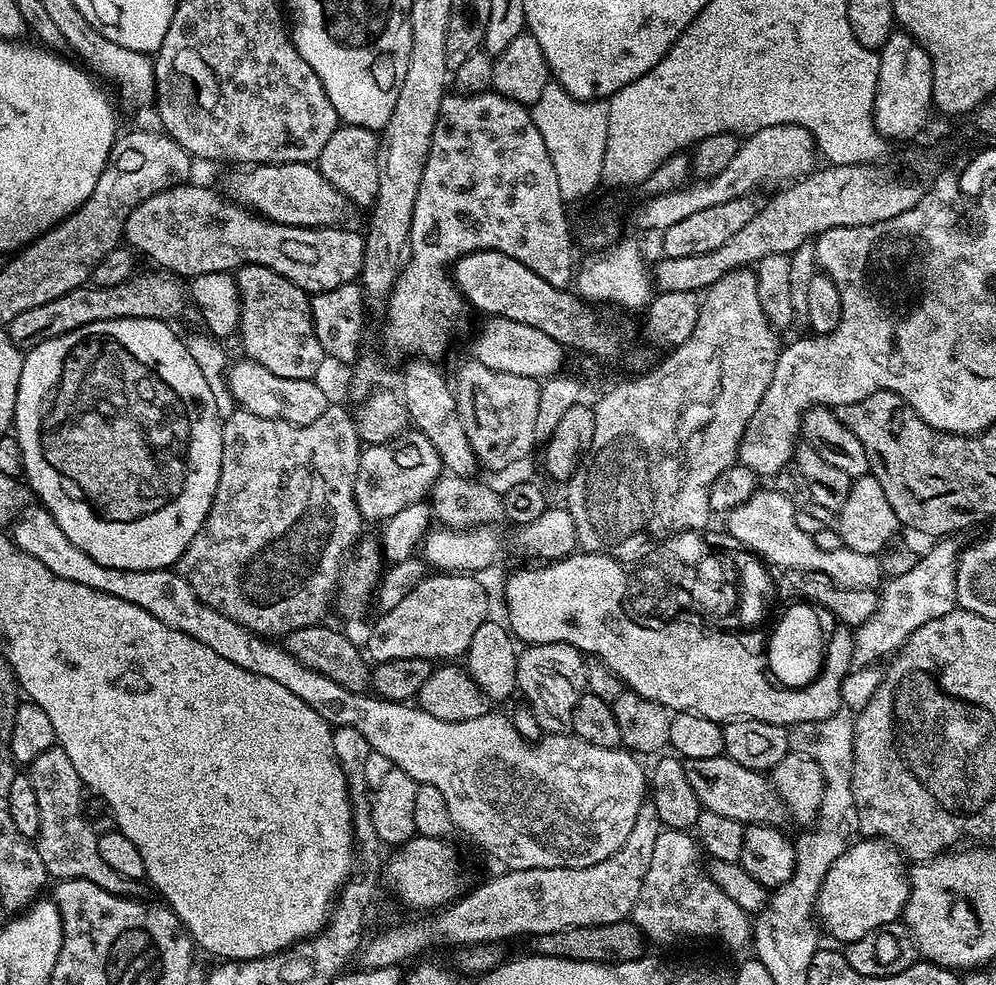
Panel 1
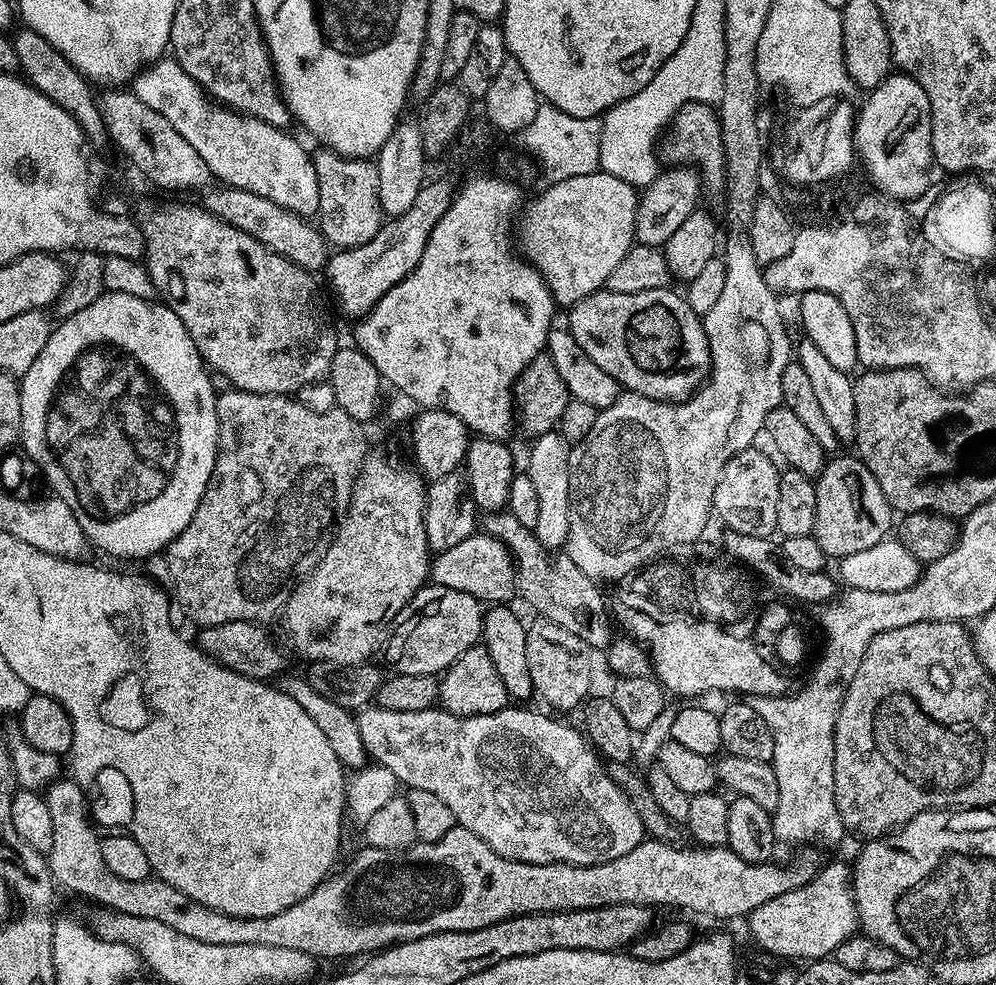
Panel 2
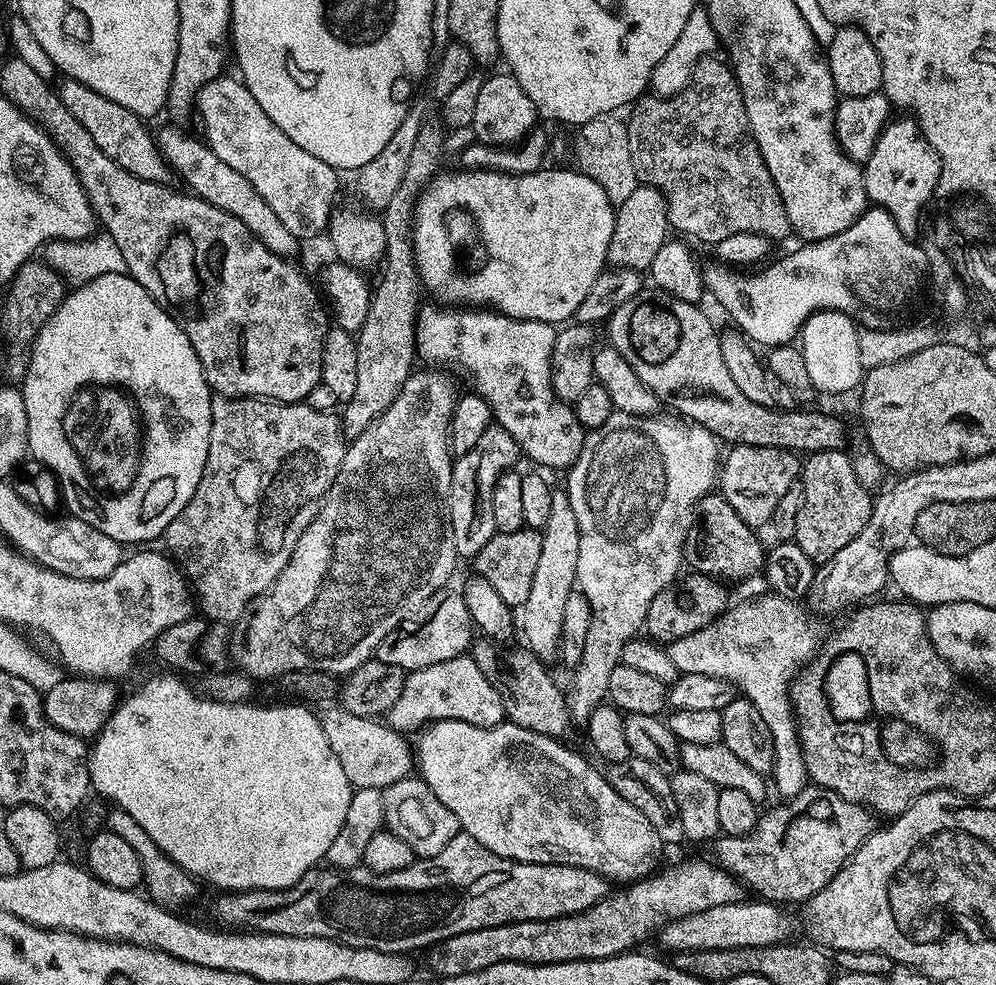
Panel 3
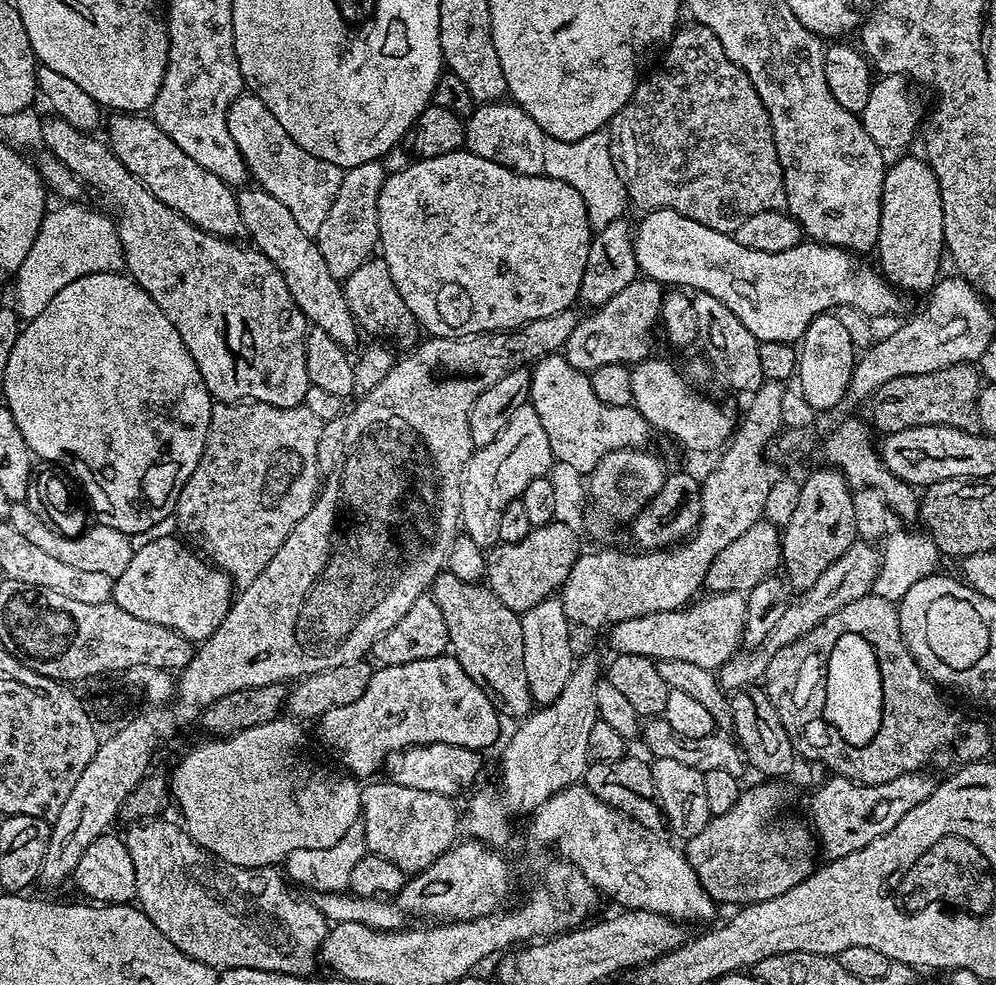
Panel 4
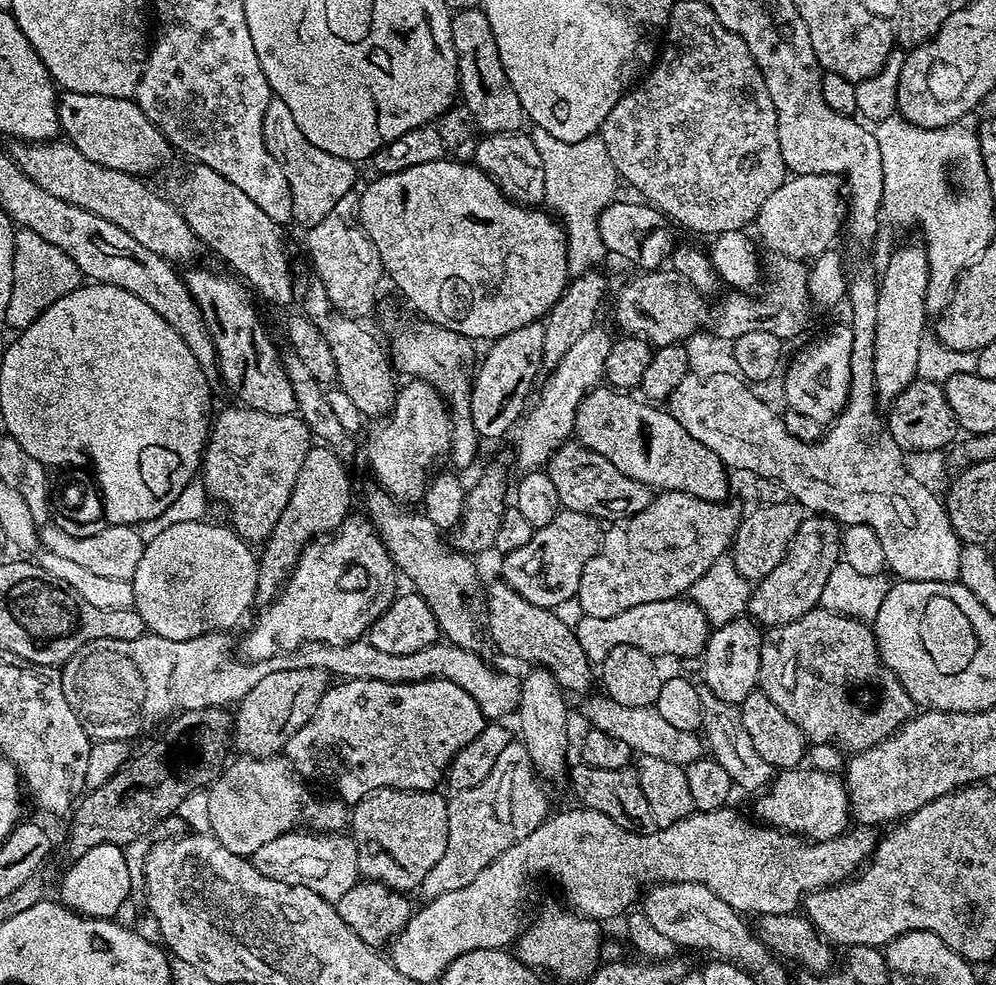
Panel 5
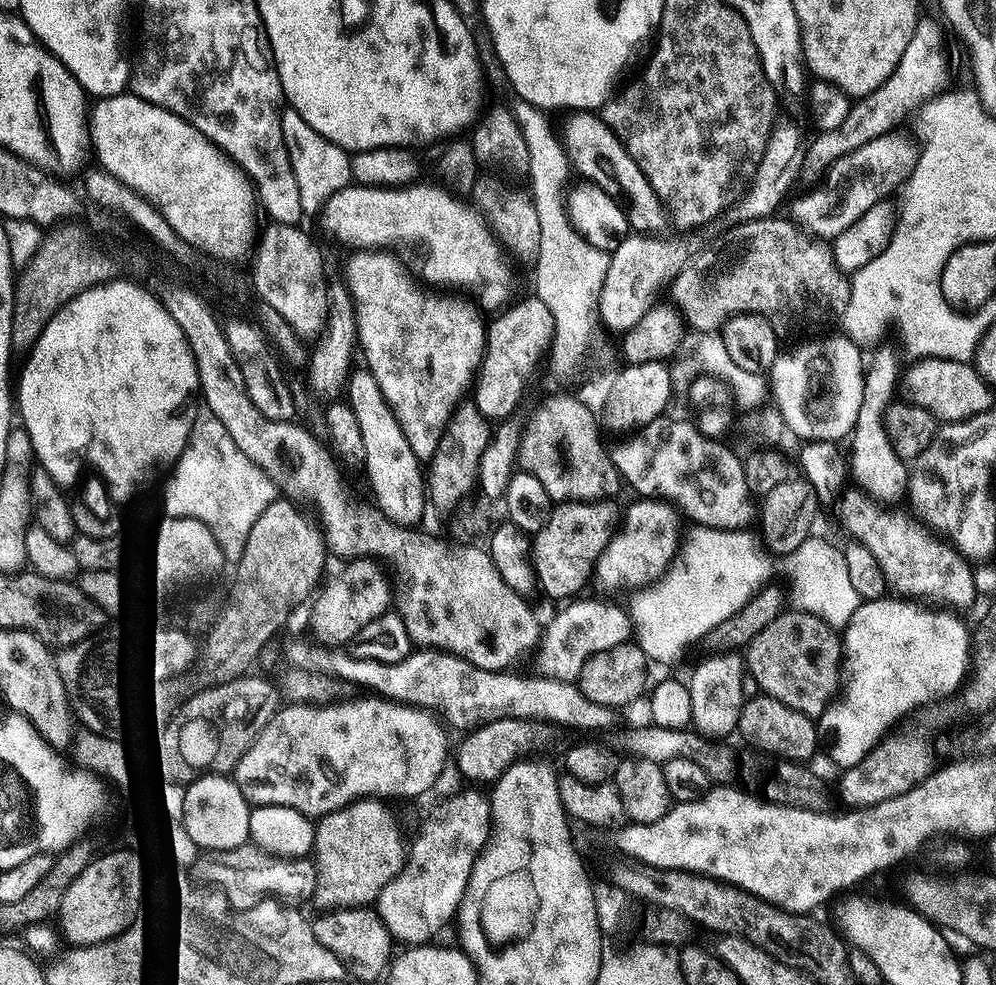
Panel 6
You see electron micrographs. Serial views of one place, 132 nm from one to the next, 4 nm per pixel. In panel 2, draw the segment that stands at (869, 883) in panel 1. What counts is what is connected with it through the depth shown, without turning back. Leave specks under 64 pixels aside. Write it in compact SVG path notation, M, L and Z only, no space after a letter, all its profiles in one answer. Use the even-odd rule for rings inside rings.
M828 864L819 869L812 881L762 902L746 917L748 932L760 948L772 956L811 962L831 957L843 940L857 935L856 899L852 893L852 868Z

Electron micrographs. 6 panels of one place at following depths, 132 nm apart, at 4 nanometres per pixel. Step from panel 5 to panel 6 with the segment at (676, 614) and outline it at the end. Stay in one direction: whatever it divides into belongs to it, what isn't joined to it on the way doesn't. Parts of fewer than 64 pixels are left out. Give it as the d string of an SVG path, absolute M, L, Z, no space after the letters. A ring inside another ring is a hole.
M576 598L571 602L565 603L568 605L549 624L547 621L540 638L540 643L534 652L534 657L536 656L535 671L539 675L549 676L552 680L579 681L582 666L586 666L586 662L591 656L598 654L602 650L610 650L619 644L629 643L634 629L632 627L632 617L627 607L619 608L618 605L611 604L608 600L580 599L584 598Z

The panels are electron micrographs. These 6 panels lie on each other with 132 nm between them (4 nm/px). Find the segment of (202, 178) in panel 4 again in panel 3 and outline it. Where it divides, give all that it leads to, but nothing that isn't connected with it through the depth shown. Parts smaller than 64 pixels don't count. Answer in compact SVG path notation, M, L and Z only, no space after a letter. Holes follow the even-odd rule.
M64 78L59 81L58 95L62 106L82 122L86 134L94 138L94 143L106 158L118 162L122 170L130 170L134 178L142 178L146 182L155 184L168 184L170 178L170 169L164 160L164 155L158 150L155 135L150 131L145 121L138 114L126 110L126 106L118 106L118 102L110 102L110 98L102 98L90 86L78 82L75 78Z

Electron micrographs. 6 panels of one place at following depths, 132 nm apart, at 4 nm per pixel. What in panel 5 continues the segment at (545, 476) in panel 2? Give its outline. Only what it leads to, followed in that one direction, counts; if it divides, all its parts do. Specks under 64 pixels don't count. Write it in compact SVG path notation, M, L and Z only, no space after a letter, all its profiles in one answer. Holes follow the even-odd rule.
M539 666L528 670L523 674L520 683L520 702L518 717L520 716L520 732L522 742L530 754L530 762L536 767L537 773L545 781L565 779L566 773L570 768L570 759L568 760L568 704L564 701L566 692L556 681L556 675L549 672L548 669Z

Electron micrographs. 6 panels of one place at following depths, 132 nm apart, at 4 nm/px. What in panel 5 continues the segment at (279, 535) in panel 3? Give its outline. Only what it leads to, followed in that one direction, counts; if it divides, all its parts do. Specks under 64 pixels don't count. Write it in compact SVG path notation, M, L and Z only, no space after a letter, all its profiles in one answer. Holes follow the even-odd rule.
M239 407L224 408L217 416L215 413L211 421L202 457L202 483L204 491L213 501L221 500L228 507L232 515L231 527L245 542L263 542L278 522L282 510L286 510L286 502L290 502L294 482L298 482L298 470L302 470L302 462L310 447L310 433L299 415L273 414L260 408Z

